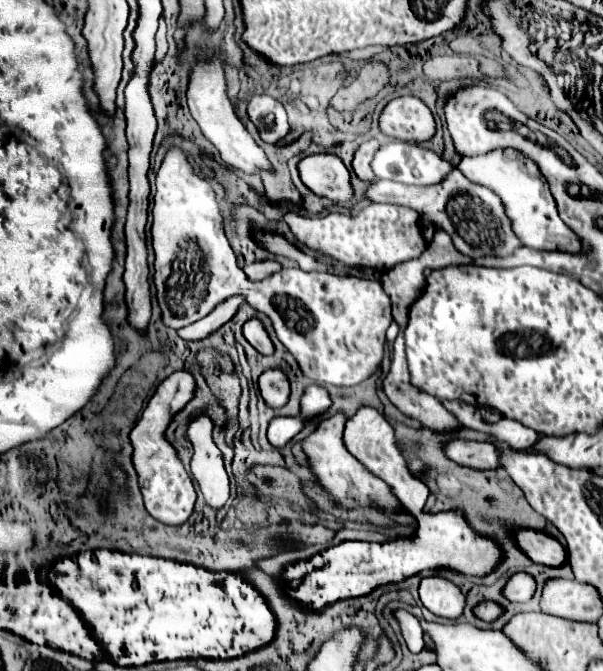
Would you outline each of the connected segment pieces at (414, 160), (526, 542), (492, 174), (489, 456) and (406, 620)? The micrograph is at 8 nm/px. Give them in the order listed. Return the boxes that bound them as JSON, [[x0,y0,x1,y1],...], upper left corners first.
[[372,141,454,185],[512,529,566,567],[456,149,582,251],[442,439,498,469],[394,609,424,653]]

